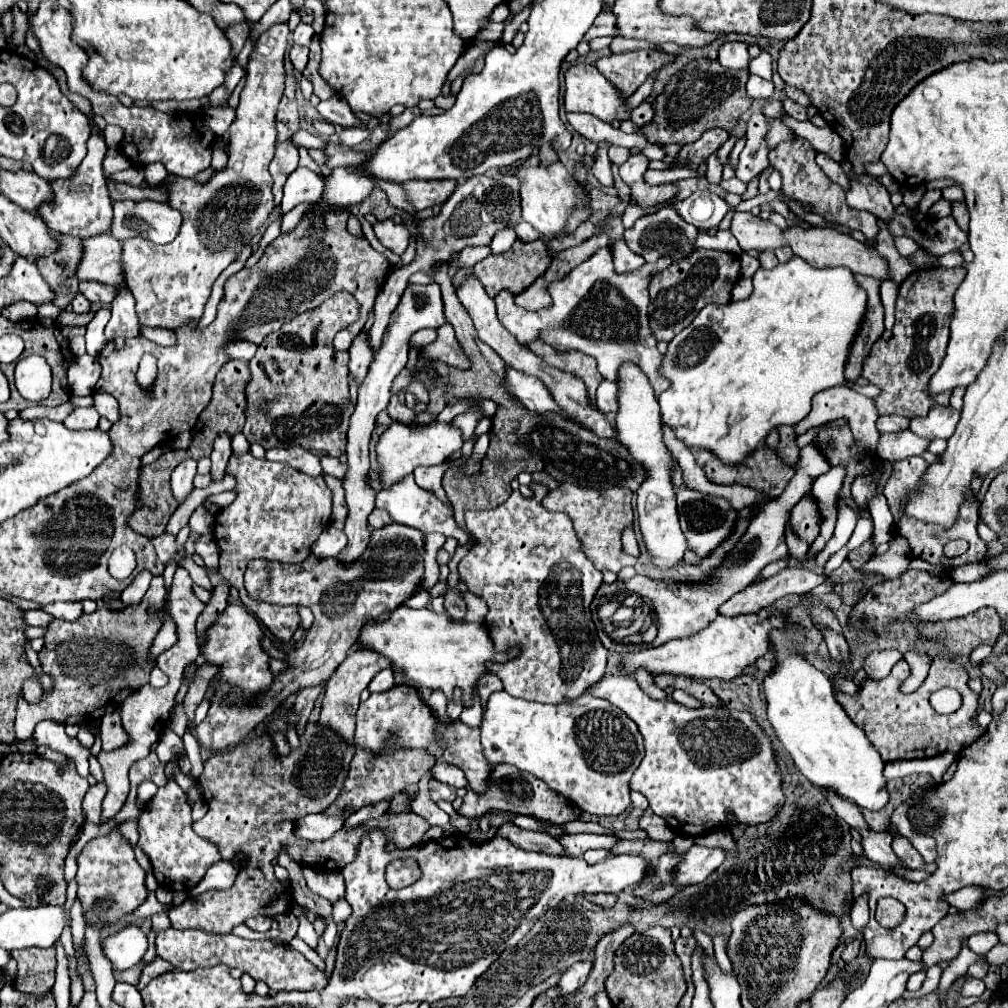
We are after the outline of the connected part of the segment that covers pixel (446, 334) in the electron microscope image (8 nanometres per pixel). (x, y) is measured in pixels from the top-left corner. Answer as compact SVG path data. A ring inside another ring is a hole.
M445 323L437 329L437 339L423 347L419 351L419 357L431 359L431 361L443 361L447 365L453 365L457 369L469 369L471 361L465 357L455 333L453 333L453 325Z

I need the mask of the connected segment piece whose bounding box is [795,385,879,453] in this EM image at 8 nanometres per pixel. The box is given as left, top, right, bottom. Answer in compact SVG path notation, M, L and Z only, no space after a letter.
M833 387L833 389L825 389L821 393L817 393L817 397L813 397L813 409L811 413L799 421L795 425L797 429L797 435L805 433L807 429L811 427L817 427L819 423L827 423L827 421L833 421L833 419L839 419L839 417L847 417L849 419L849 427L851 427L851 433L853 433L854 440L858 448L863 451L876 452L877 449L877 437L879 437L879 431L875 427L875 421L877 421L877 409L873 405L873 401L865 395L859 395L857 391L849 389L849 387Z

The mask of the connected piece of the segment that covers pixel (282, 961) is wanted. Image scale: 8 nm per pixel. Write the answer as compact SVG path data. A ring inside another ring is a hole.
M167 929L157 935L155 941L157 955L169 961L175 969L193 971L199 967L215 967L215 965L229 965L249 973L253 979L261 979L269 985L271 991L313 991L325 989L327 977L321 969L311 965L299 951L291 949L289 945L275 945L273 941L249 941L237 937L233 933L219 935L219 933L205 933L203 929Z

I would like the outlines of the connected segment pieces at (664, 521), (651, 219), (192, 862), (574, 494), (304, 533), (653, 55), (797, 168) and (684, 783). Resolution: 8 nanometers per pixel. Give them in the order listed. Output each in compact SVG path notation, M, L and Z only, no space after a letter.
M627 361L619 369L619 377L617 377L617 415L615 415L617 441L645 469L645 479L637 489L639 525L641 525L645 547L653 555L653 563L667 569L671 565L677 565L683 559L687 543L683 531L679 529L677 499L675 499L675 485L673 485L673 473L677 471L677 465L673 463L675 459L671 451L663 443L661 427L663 427L661 409L657 403L657 395L649 385L649 379L645 377L645 373L641 373L639 365Z
M665 205L661 207L657 213L645 213L643 217L639 217L635 221L635 225L631 229L625 231L625 241L629 245L629 249L637 255L641 255L647 263L653 263L653 261L659 261L661 257L673 257L673 263L677 261L683 261L685 257L691 255L691 251L695 251L697 247L693 245L693 241L697 239L699 235L699 227L687 223L675 207L671 205Z
M173 777L149 799L139 817L139 847L153 865L153 875L167 891L189 891L205 875L205 871L221 861L221 855L213 843L199 837L191 829L191 805L187 795Z
M563 483L559 489L547 493L541 505L549 511L563 511L573 521L575 533L581 541L581 549L585 557L593 561L599 571L613 571L619 573L625 565L635 565L637 557L631 557L623 551L621 535L633 523L631 511L631 495L623 487L609 487L609 489L589 489Z
M251 453L241 457L233 455L229 459L227 473L233 473L237 479L237 497L215 517L213 535L221 549L217 571L229 581L229 585L239 589L241 601L249 613L267 625L275 637L289 641L293 631L299 627L297 606L279 606L251 598L243 587L243 575L247 563L253 559L279 563L305 561L311 555L311 545L331 521L331 491L321 477L305 475L283 463L255 459Z
M627 51L619 55L607 55L597 61L597 69L601 75L609 79L609 83L619 91L625 99L659 67L671 63L675 57L659 51Z
M799 137L795 141L785 141L785 143L777 145L775 149L769 151L769 163L771 163L771 167L775 167L781 173L783 193L787 197L799 199L801 203L811 203L813 211L823 215L827 221L837 221L837 223L841 223L845 227L863 231L867 235L865 245L869 245L869 249L875 249L873 239L877 235L877 217L873 213L869 213L869 211L851 209L845 203L845 191L839 185L835 185L829 177L825 177L825 173L819 169L819 165L815 163L815 149L811 147L809 141Z
M605 673L597 685L591 685L585 695L601 697L627 713L637 725L645 739L645 759L637 767L631 779L631 789L639 791L647 797L649 807L663 817L675 833L685 835L701 835L709 829L725 825L725 811L731 811L741 825L759 825L771 821L785 797L781 791L781 775L773 759L771 741L755 723L751 713L735 711L735 709L715 709L715 707L699 707L689 709L671 699L649 699L633 677L625 675L609 675Z

